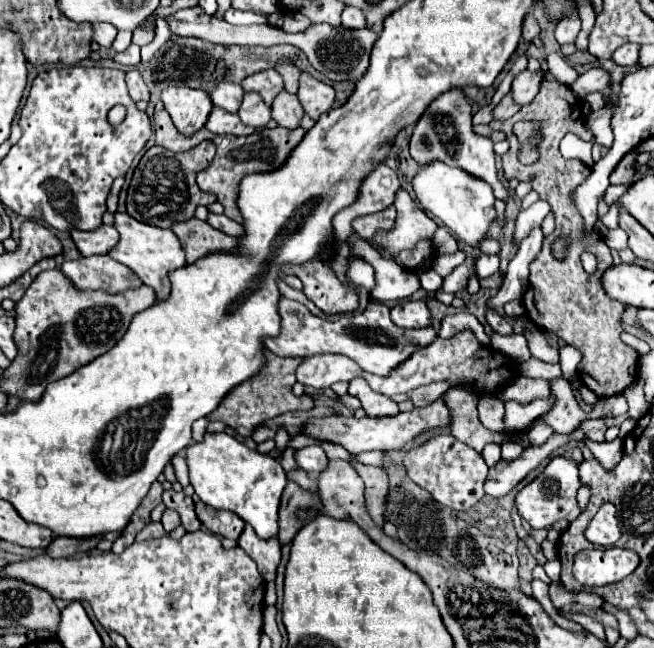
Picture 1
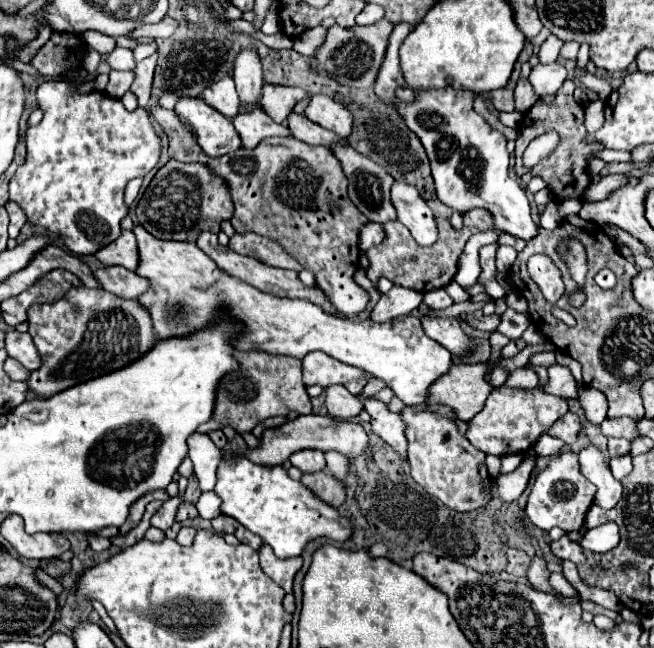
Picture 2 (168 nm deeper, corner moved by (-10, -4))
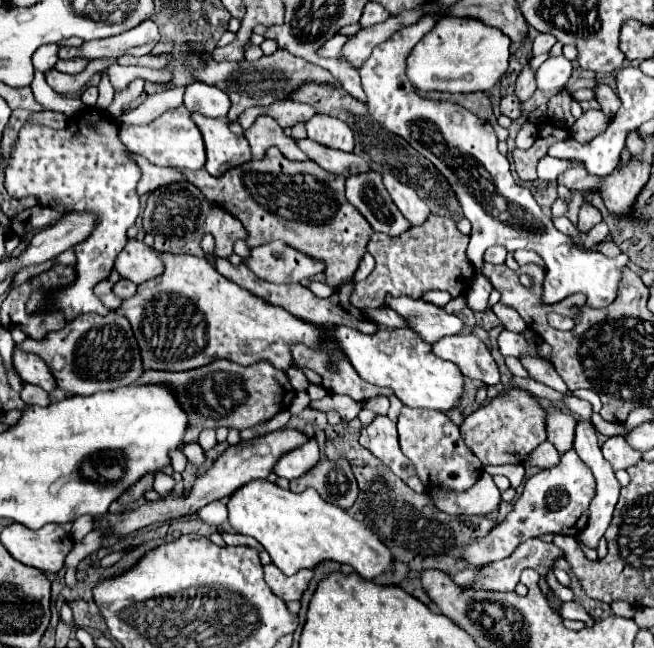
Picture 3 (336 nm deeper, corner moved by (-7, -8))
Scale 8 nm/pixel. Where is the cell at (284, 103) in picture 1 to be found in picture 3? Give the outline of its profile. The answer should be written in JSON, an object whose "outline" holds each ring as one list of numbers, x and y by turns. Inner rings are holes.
{"outline":[[295,140,297,146,311,158,315,160,321,168,325,168,327,172,333,174,341,174,341,176,351,176,353,172,363,172,363,170,371,170,369,164,365,164,365,160,361,160,357,154,353,152,341,152,323,144,315,144,315,140]]}

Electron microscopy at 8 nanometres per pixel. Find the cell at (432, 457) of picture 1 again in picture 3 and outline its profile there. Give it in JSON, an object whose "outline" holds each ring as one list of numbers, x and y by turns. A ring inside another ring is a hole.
{"outline":[[403,406,397,420,397,428,401,450,415,466,415,472,431,498,435,498,439,492,465,492,479,480,483,464,469,448,465,448,465,442,459,434,459,426,453,424,445,412]]}

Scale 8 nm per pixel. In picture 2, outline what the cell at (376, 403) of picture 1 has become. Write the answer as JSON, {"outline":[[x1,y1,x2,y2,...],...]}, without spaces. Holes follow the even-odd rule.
{"outline":[[364,400,364,410,372,416,372,432,378,434,388,446,392,446,402,460,406,460,406,438,404,438,404,422,400,414,392,414,384,402,380,400]]}

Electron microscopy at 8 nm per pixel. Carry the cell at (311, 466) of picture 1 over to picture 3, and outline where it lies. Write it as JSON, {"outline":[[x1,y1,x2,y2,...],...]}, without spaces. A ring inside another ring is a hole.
{"outline":[[313,438,305,446,285,454,275,464,275,474,283,476,287,480,293,480,293,478,299,478,299,476,307,474,317,462,319,462,319,448,317,448,317,440]]}

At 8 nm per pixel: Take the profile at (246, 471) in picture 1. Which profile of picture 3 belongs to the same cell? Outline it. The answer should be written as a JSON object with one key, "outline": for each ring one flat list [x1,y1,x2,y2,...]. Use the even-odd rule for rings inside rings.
{"outline":[[251,480,229,496,227,510,231,528,263,544,273,564,287,576,301,568,313,568,323,560,351,564,365,580,373,580,391,568,391,556,385,544,365,524,351,518,339,506,325,502,313,488,295,494,269,480]]}

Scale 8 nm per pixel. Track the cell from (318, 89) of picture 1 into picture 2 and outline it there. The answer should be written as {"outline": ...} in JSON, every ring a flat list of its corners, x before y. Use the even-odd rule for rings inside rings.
{"outline":[[312,96,306,108,306,118,338,136,348,138,352,134,352,114,328,96]]}

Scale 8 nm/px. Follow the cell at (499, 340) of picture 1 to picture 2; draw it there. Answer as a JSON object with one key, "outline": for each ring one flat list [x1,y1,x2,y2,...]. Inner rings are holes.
{"outline":[[540,352,540,354,534,354,534,356,530,358,530,364,532,364,532,366,544,366,544,368,550,368,554,362,556,362,554,352]]}

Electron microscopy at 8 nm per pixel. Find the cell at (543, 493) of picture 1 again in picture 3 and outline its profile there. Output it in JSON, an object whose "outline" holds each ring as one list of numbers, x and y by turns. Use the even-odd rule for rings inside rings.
{"outline":[[575,450,565,452,561,462,549,470,541,470,525,482,521,498,513,504,507,518,497,524,485,538,471,542,463,548,463,558,473,566,483,566,493,560,509,556,523,540,543,534,567,534,577,536,583,532,589,518,589,502,595,496,595,480,585,468]]}

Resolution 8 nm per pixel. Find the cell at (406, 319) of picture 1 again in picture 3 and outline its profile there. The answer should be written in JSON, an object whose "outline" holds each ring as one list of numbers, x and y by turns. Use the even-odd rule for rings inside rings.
{"outline":[[475,334,443,336,441,340,433,342,431,350,439,358,457,364,461,374,467,378,481,380,483,384,489,386,499,382,499,368,493,356]]}

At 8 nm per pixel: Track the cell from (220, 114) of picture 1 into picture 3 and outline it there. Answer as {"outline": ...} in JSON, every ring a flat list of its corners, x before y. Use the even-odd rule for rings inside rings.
{"outline":[[259,116,243,136,249,142,253,158,261,158,269,146,277,146,291,160,307,160,307,156,297,148,295,140,285,136,283,128,269,116]]}

